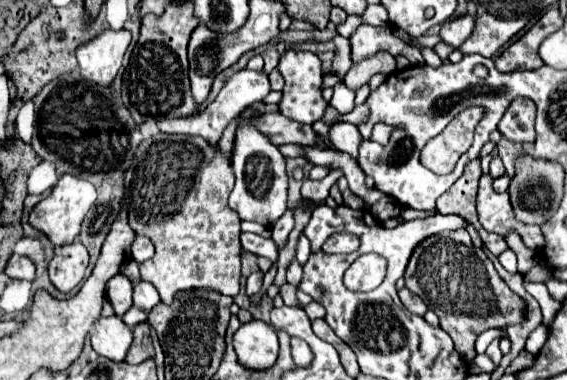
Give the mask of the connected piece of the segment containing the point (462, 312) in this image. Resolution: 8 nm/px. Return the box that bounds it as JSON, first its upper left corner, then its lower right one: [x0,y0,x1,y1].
[405,230,523,362]

